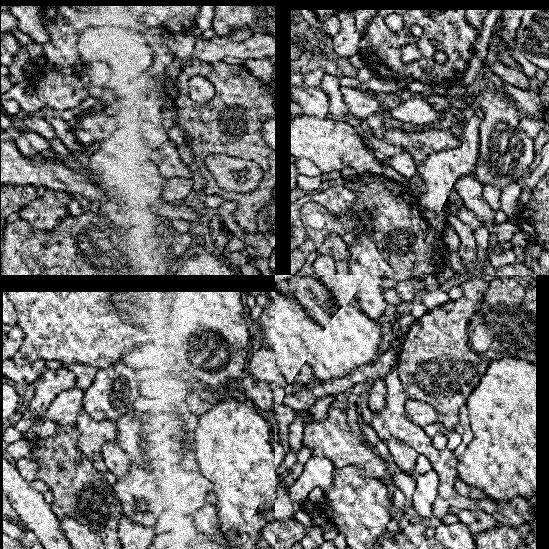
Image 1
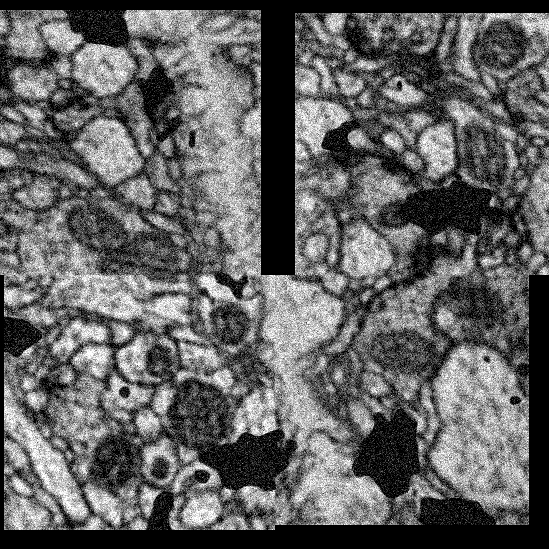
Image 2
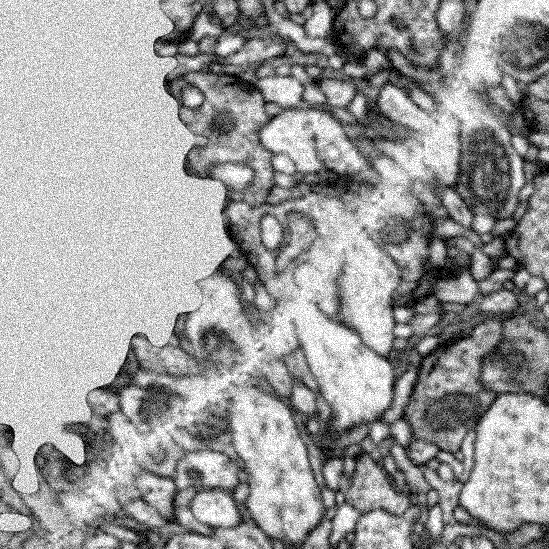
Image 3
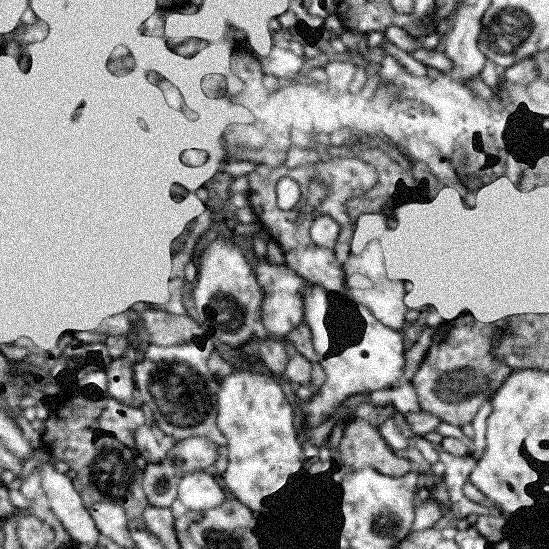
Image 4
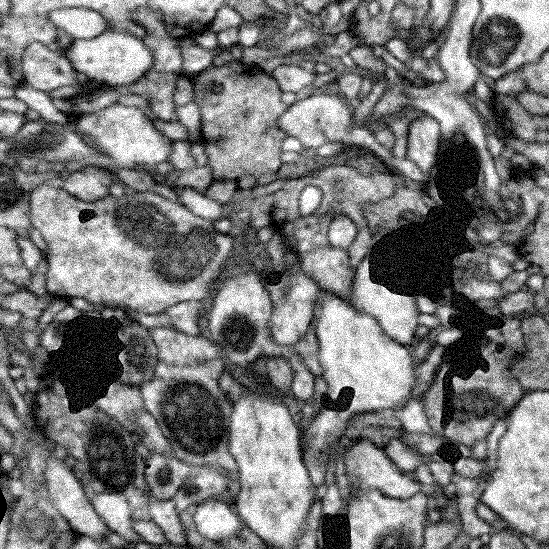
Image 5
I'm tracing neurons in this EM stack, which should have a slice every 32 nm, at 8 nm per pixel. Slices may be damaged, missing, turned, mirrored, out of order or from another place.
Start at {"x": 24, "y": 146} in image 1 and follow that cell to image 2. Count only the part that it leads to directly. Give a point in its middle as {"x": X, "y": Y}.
{"x": 8, "y": 132}

